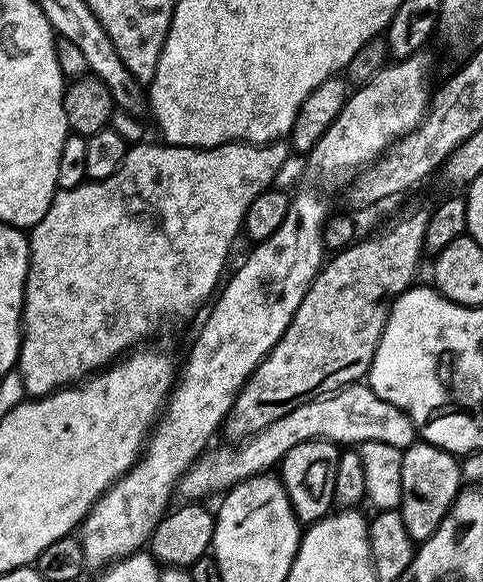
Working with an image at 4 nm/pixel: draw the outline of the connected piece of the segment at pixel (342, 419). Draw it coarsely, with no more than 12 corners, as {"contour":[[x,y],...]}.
{"contour":[[368,384],[313,398],[210,449],[181,477],[186,503],[272,471],[295,444],[379,440],[404,451],[413,421]]}

